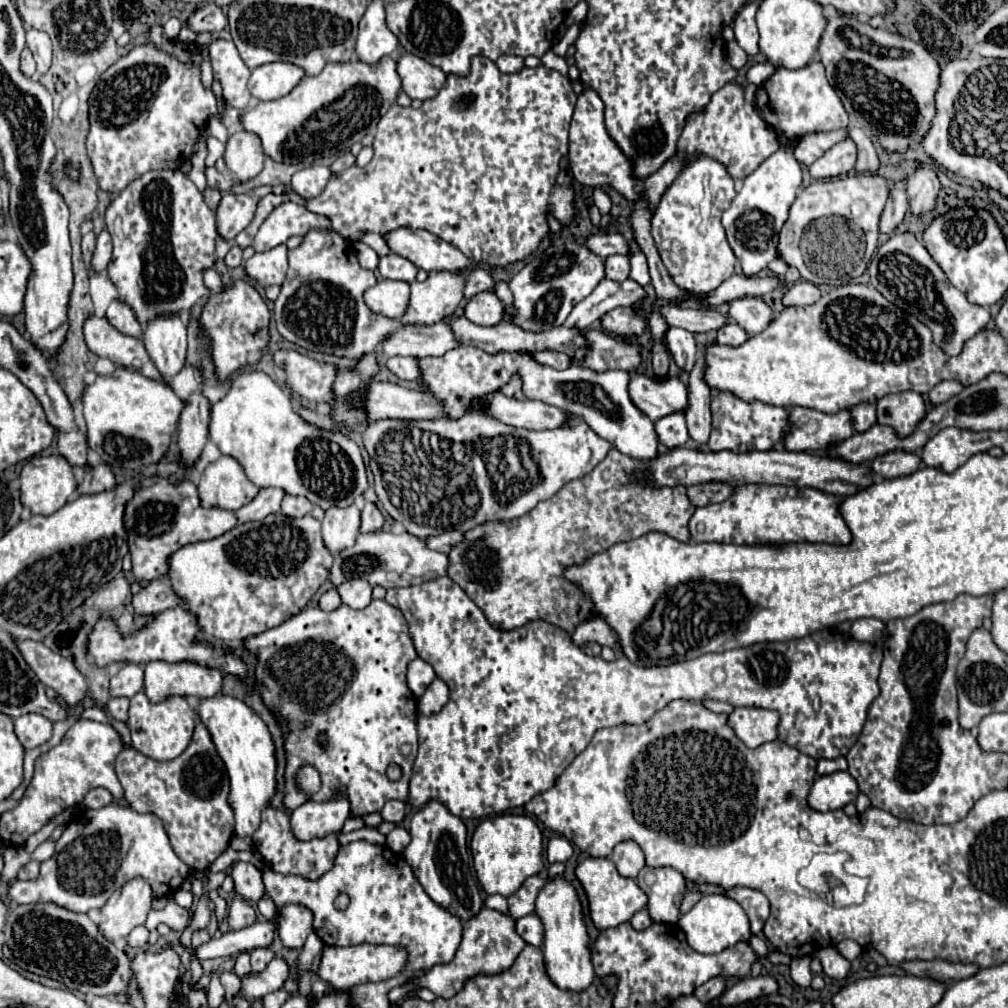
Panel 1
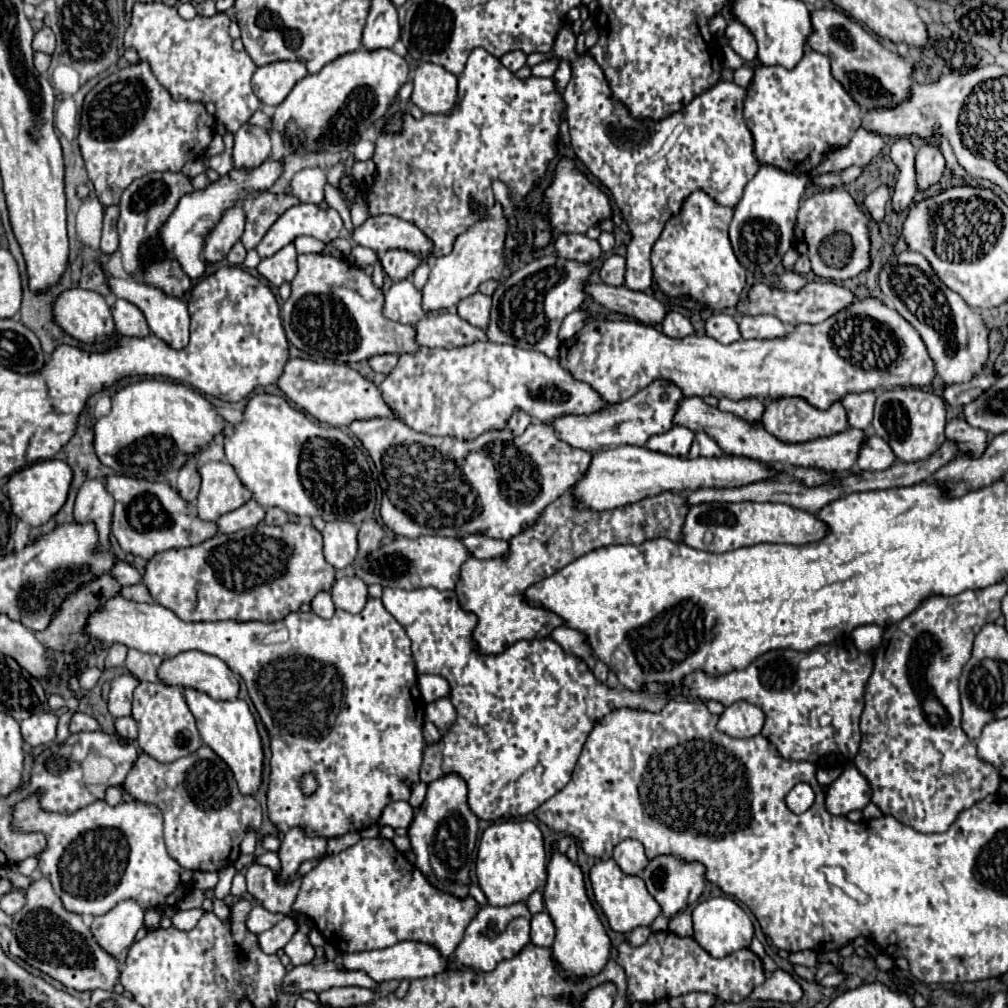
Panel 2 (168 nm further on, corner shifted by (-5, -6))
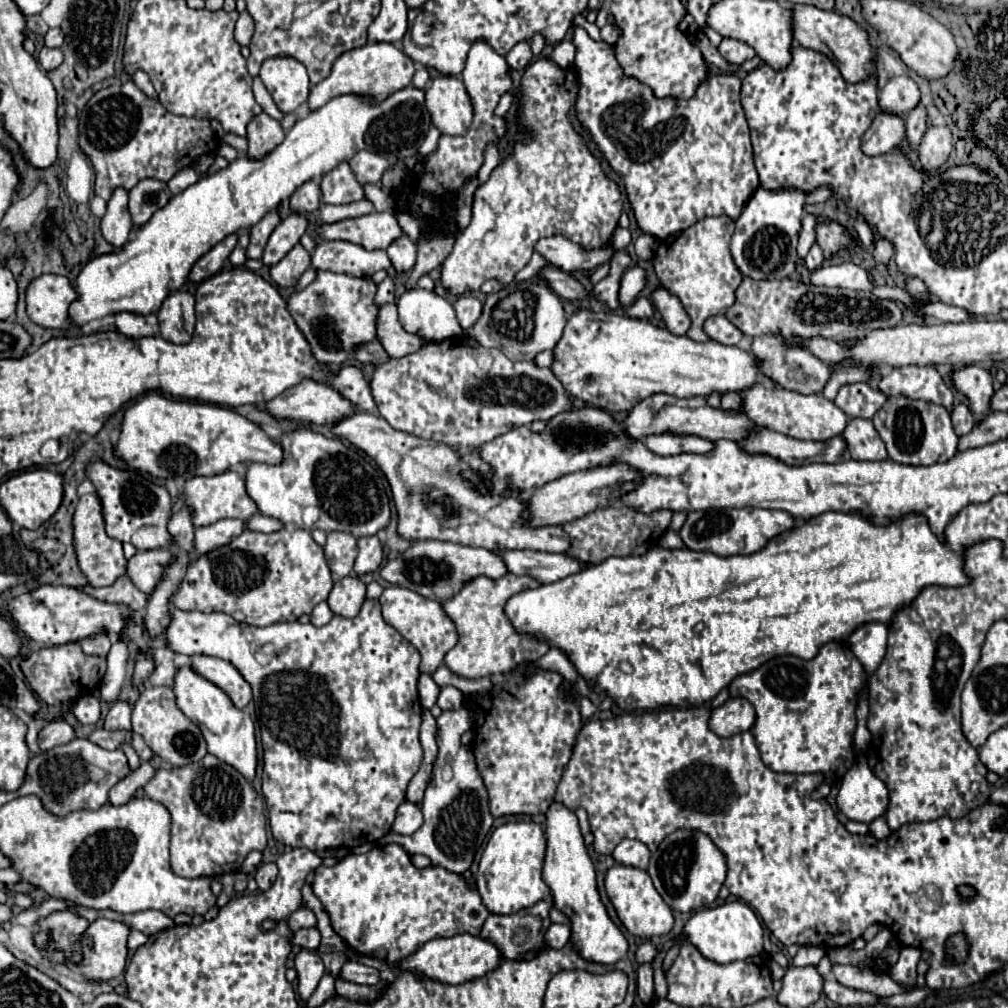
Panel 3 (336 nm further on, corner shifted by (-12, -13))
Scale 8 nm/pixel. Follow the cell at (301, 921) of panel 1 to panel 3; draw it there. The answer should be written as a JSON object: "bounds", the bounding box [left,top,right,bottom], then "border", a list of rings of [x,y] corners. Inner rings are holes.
{"bounds":[295,949,325,1003],"border":[[[301,949],[301,953],[295,957],[295,971],[297,971],[297,993],[303,1003],[311,997],[315,987],[319,985],[319,979],[325,973],[323,961],[317,953],[309,949]]]}

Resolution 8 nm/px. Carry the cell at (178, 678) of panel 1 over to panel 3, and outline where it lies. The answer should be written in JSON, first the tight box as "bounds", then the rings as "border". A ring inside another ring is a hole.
{"bounds":[193,655,251,709],"border":[[[195,655],[193,669],[211,683],[217,683],[217,687],[221,687],[231,697],[235,707],[243,709],[251,701],[251,685],[229,661],[209,655]]]}

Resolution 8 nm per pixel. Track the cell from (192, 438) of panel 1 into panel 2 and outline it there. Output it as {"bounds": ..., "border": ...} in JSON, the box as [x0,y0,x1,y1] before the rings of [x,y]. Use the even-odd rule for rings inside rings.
{"bounds":[178,454,200,504],"border":[[[188,454],[186,464],[180,468],[178,474],[178,492],[184,500],[190,500],[190,504],[196,500],[200,490],[200,472],[198,472],[198,454]]]}

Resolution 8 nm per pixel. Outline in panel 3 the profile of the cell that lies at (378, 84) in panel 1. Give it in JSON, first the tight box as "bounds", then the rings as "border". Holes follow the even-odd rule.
{"bounds":[309,43,415,109],"border":[[[367,43],[363,47],[345,51],[335,59],[329,77],[311,89],[309,107],[319,109],[329,99],[333,99],[333,95],[345,95],[345,93],[359,93],[359,95],[371,95],[373,99],[385,99],[385,95],[391,95],[401,87],[409,87],[413,75],[415,75],[413,59],[407,57],[395,43]]]}

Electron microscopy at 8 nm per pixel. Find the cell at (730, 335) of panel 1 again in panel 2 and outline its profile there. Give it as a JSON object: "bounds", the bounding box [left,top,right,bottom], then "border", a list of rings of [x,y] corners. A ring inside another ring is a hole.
{"bounds":[706,314,742,344],"border":[[[712,314],[708,320],[706,320],[706,334],[714,340],[718,340],[720,344],[732,344],[732,342],[738,342],[742,336],[740,336],[740,330],[738,330],[738,322],[728,316],[728,314]]]}

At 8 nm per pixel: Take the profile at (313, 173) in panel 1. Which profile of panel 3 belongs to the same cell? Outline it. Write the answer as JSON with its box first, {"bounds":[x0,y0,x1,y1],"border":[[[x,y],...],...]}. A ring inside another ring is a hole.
{"bounds":[291,181,321,213],"border":[[[317,181],[303,183],[293,195],[291,195],[291,211],[295,213],[311,213],[321,203],[321,189],[317,187]]]}

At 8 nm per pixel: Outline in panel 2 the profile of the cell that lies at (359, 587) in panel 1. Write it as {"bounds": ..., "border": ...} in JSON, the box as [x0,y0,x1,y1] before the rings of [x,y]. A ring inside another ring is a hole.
{"bounds":[332,576,368,614],"border":[[[344,576],[332,586],[332,600],[336,608],[358,614],[368,602],[368,586],[356,576]]]}

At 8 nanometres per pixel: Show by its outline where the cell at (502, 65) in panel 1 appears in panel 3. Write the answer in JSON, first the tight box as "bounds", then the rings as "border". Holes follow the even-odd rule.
{"bounds":[505,41,533,71],"border":[[[519,41],[507,55],[505,55],[505,61],[509,63],[511,69],[517,69],[517,71],[523,71],[533,59],[533,53],[531,53],[531,47],[527,41]]]}

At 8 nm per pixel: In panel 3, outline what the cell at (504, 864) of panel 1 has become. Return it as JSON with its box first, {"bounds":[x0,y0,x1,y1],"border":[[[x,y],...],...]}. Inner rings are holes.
{"bounds":[475,821,551,915],"border":[[[511,821],[499,825],[491,833],[483,849],[479,871],[475,875],[479,895],[487,911],[497,915],[511,915],[531,907],[541,899],[549,899],[551,891],[547,883],[541,879],[543,857],[545,857],[545,833],[541,825],[533,821]]]}

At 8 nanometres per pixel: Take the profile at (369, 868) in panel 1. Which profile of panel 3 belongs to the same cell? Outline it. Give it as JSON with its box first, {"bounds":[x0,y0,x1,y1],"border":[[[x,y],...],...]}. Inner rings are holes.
{"bounds":[313,843,489,965],"border":[[[395,843],[373,847],[371,851],[361,855],[351,853],[333,867],[323,867],[323,865],[317,867],[313,891],[321,899],[323,907],[329,911],[333,929],[343,937],[343,941],[351,949],[369,957],[377,957],[387,965],[409,957],[431,939],[453,937],[461,933],[479,935],[485,919],[489,917],[485,905],[481,903],[479,893],[469,887],[463,875],[451,873],[445,867],[437,867],[437,865],[417,869],[411,863],[409,853]]]}

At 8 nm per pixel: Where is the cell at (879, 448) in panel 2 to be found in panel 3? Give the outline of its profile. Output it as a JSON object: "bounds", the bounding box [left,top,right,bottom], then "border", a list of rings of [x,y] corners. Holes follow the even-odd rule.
{"bounds":[841,417,887,461],"border":[[[861,417],[849,419],[841,437],[843,437],[847,451],[853,459],[883,461],[887,457],[885,443],[877,435],[877,431],[869,419],[861,419]]]}

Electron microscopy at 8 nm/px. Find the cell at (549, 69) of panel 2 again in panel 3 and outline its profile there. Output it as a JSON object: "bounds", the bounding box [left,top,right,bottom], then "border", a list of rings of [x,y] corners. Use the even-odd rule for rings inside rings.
{"bounds":[551,39,575,67],"border":[[[563,39],[551,53],[551,59],[561,65],[561,67],[569,67],[575,59],[575,45],[569,39]]]}

